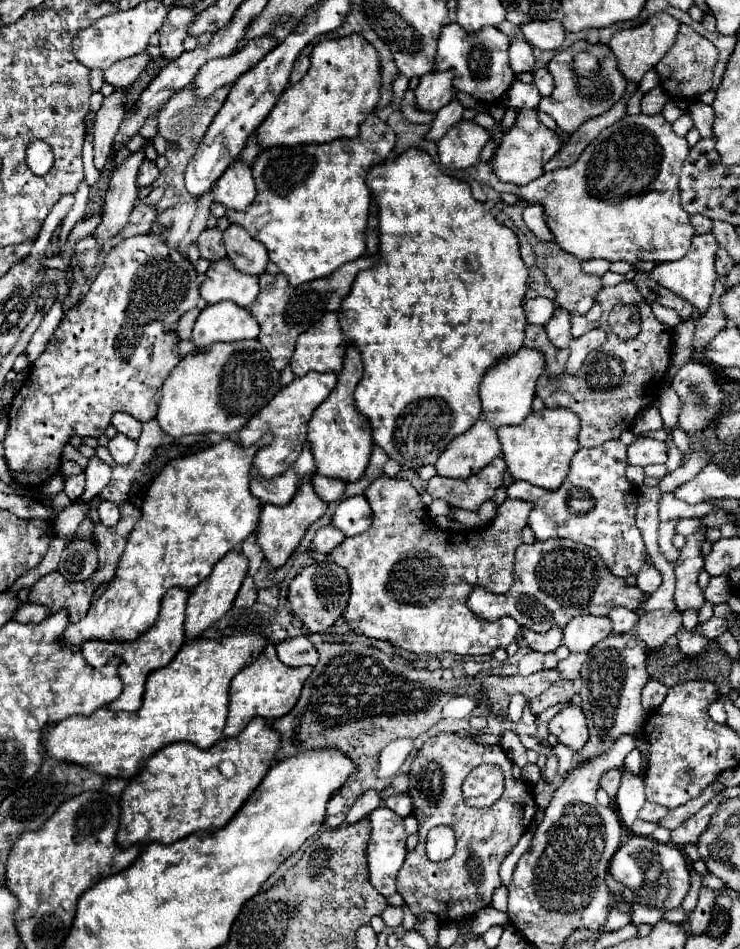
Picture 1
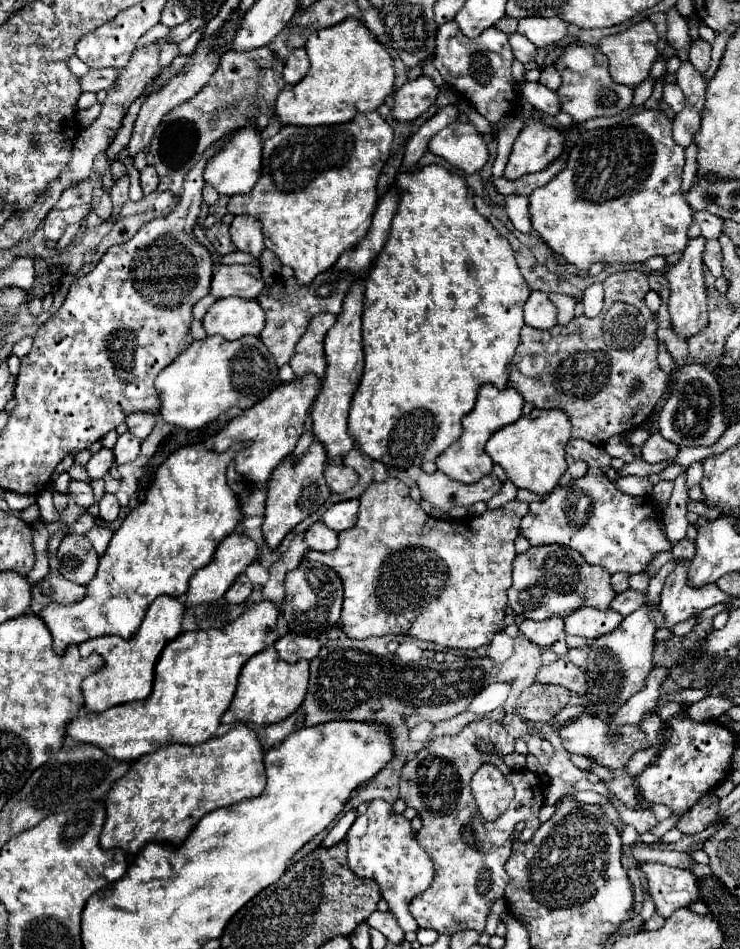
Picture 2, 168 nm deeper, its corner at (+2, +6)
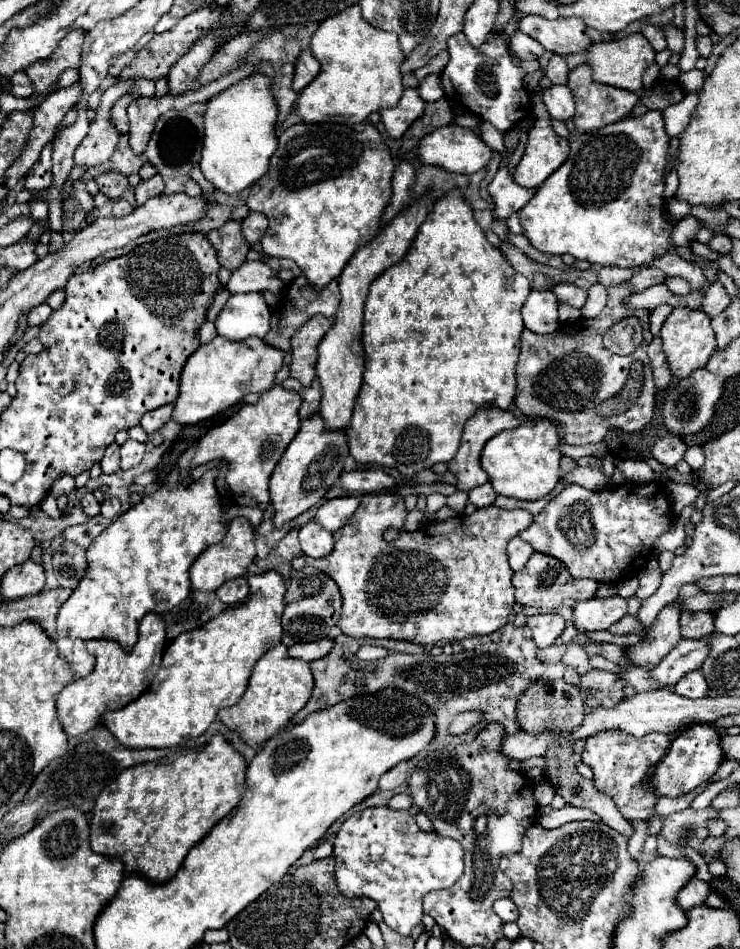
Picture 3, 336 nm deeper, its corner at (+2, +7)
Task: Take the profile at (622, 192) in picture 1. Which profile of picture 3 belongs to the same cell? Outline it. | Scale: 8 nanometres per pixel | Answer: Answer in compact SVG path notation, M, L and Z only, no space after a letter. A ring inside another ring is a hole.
M648 111L642 117L622 119L622 121L614 123L614 125L610 125L610 127L604 127L602 131L592 131L592 133L576 135L570 141L570 157L566 159L566 163L558 171L554 171L542 183L542 187L538 187L536 195L520 211L520 225L524 229L524 235L532 243L532 247L538 249L538 251L542 251L542 253L548 253L548 255L564 255L564 253L570 253L570 255L574 255L580 261L588 261L592 265L602 265L602 267L606 267L606 265L616 265L616 267L644 267L644 265L650 265L660 255L664 255L668 251L668 247L670 247L670 235L672 235L670 229L676 225L676 219L666 213L664 199L662 199L662 193L664 193L664 175L662 175L662 169L666 165L668 143L670 143L670 139L668 139L668 135L664 131L664 121L662 121L662 113L660 111Z

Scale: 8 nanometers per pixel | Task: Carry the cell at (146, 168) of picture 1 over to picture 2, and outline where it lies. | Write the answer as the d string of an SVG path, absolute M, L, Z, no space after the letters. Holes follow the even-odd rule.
M146 166L140 172L140 186L142 186L144 194L150 194L150 192L156 190L156 186L158 186L158 174L156 174L154 166Z

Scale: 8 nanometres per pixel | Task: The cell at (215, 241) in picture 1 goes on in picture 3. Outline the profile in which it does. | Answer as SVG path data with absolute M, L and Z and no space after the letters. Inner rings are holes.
M228 221L220 229L210 231L208 241L218 253L218 263L230 271L236 271L250 251L250 243L244 239L238 221Z

